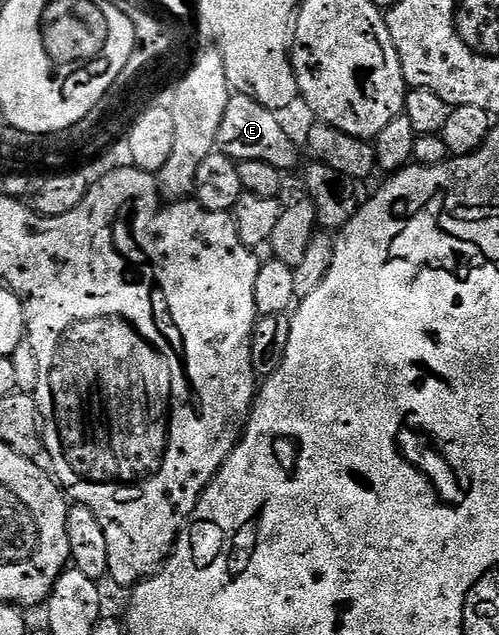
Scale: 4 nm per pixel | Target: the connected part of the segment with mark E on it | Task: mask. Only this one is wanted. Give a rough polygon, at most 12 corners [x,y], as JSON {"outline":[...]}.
{"outline":[[231,93],[217,149],[289,172],[298,150],[275,111]]}

